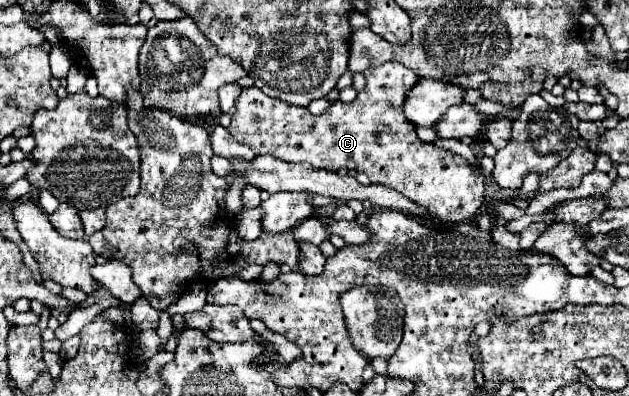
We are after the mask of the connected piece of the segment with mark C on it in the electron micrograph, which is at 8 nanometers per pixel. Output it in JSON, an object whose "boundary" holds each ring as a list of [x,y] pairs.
{"boundary":[[[385,63],[381,67],[365,69],[363,71],[367,85],[359,91],[357,99],[353,103],[333,103],[323,115],[311,115],[307,107],[295,107],[283,101],[277,101],[273,97],[267,97],[257,87],[247,87],[241,91],[237,99],[237,111],[231,119],[229,133],[237,143],[243,143],[251,147],[257,155],[273,155],[281,161],[307,161],[317,169],[333,169],[339,171],[341,167],[347,167],[349,171],[365,173],[371,183],[385,185],[389,189],[399,191],[415,205],[423,205],[423,211],[431,217],[437,217],[441,221],[473,221],[477,211],[483,205],[485,197],[485,177],[481,175],[479,167],[473,163],[467,165],[465,159],[457,157],[455,153],[435,147],[431,143],[421,143],[415,135],[415,127],[405,121],[403,115],[403,103],[405,93],[415,85],[419,79],[411,69],[403,67],[401,63]]]}

